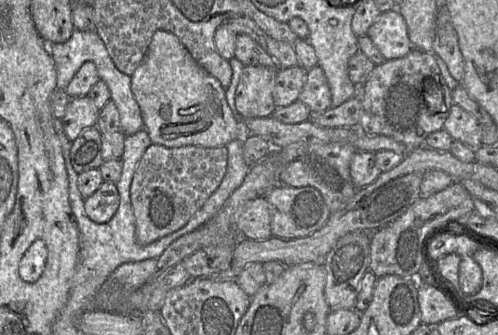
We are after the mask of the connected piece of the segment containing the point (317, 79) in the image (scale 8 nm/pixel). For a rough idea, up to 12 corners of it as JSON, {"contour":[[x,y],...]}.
{"contour":[[319,65],[307,70],[298,100],[312,115],[331,107],[331,91]]}

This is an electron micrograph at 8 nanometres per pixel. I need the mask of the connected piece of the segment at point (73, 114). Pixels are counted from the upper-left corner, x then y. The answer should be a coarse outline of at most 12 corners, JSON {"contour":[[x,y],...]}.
{"contour":[[88,95],[71,99],[61,119],[73,142],[96,127],[99,114]]}

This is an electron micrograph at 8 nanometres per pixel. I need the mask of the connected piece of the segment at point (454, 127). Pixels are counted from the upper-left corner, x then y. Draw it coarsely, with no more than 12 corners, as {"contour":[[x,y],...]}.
{"contour":[[453,103],[443,130],[476,151],[481,125]]}

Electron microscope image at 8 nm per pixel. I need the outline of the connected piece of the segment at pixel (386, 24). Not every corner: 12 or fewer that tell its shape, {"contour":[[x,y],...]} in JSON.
{"contour":[[397,8],[380,13],[366,35],[386,60],[413,49]]}

